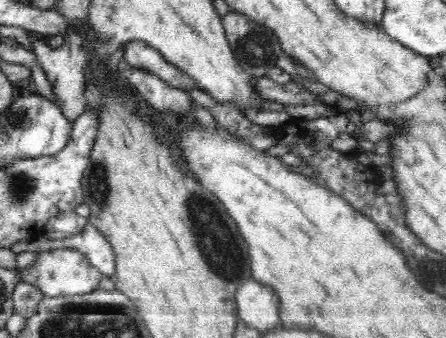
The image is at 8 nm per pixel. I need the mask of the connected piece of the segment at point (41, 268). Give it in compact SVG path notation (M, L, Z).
M57 248L38 252L35 261L22 269L17 268L21 282L37 287L45 297L71 296L87 294L99 289L103 274L95 268L85 253L75 248Z

